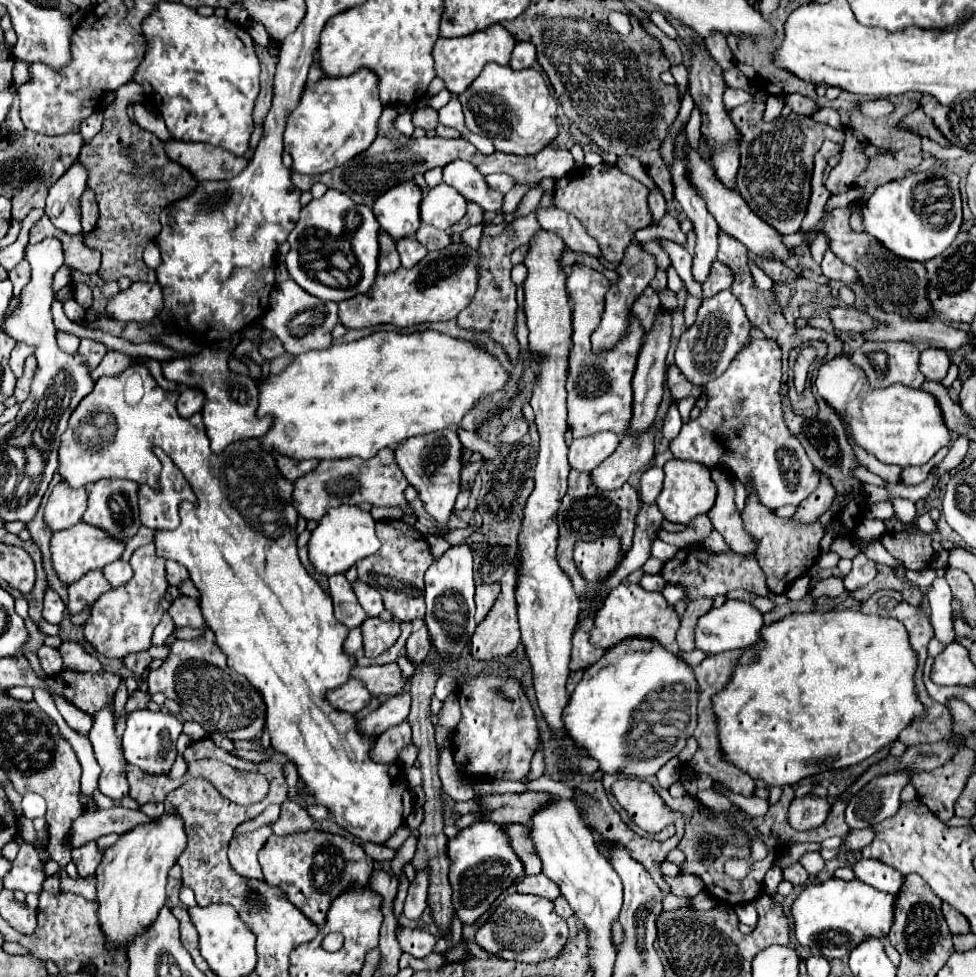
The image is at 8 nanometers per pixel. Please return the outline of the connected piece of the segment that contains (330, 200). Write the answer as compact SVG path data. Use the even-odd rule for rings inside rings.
M327 189L327 193L319 199L313 199L309 205L305 205L301 209L301 217L299 217L299 223L295 225L295 229L289 233L287 241L291 245L289 253L287 253L287 271L289 271L289 277L299 285L303 287L307 293L319 297L319 299L325 299L325 301L343 301L343 299L351 299L359 293L365 293L371 285L373 285L373 279L375 279L375 273L377 273L377 255L379 255L379 243L377 243L377 231L379 231L379 223L373 215L373 211L365 205L359 205L355 203L351 197L343 195L341 191L335 191L335 189ZM325 235L335 239L335 241L347 241L351 245L351 253L355 255L357 259L357 265L361 269L361 279L355 287L347 287L347 289L341 289L341 287L329 287L325 283L321 283L313 269L309 267L309 263L305 261L305 245L321 245L325 243Z

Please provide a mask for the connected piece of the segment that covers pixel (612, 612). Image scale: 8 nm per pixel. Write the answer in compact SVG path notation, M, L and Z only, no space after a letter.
M621 583L607 595L603 607L595 613L589 641L595 647L609 649L627 637L651 637L665 647L671 647L675 643L677 629L679 629L679 615L665 601L661 593L647 593L639 585Z

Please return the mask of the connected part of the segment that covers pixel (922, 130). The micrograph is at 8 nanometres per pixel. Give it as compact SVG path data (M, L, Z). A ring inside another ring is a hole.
M917 109L915 113L907 115L907 117L903 119L901 127L903 127L903 129L911 129L913 133L917 133L917 135L921 135L921 137L929 137L929 139L933 139L935 143L941 143L943 147L949 147L949 145L951 145L951 143L947 143L945 135L941 135L941 133L935 129L935 125L931 123L931 119L927 119L927 115L923 113L923 109Z

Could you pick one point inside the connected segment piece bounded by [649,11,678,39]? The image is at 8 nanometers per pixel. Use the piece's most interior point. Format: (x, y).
(657, 18)

